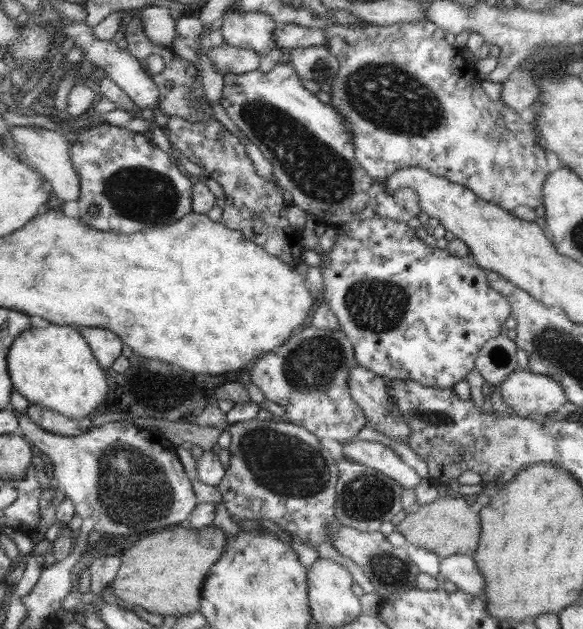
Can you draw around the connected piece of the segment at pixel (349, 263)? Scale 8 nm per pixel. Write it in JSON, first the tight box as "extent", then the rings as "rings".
{"extent":[302,217,510,388],"rings":[[[352,217],[350,221],[344,221],[338,227],[334,226],[334,230],[336,235],[330,250],[323,252],[322,255],[312,250],[302,252],[302,262],[320,270],[321,284],[324,290],[320,301],[323,301],[330,312],[336,316],[340,332],[344,333],[344,337],[352,346],[357,365],[374,372],[384,380],[411,381],[422,384],[422,386],[432,386],[432,388],[451,388],[457,382],[464,381],[465,376],[473,369],[479,350],[489,339],[499,336],[504,320],[510,314],[510,307],[506,302],[506,297],[489,287],[485,277],[487,271],[474,263],[472,255],[468,254],[460,258],[448,254],[446,249],[430,247],[416,237],[412,227],[392,219],[384,217]]]}

